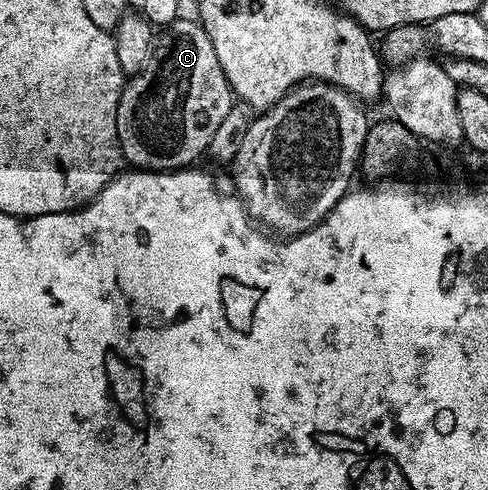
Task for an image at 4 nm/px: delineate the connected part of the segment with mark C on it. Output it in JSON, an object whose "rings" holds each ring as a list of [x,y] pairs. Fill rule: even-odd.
{"rings":[[[197,20],[173,21],[165,26],[163,33],[166,34],[163,37],[161,34],[155,40],[146,66],[123,84],[116,107],[118,145],[122,149],[123,158],[129,164],[131,161],[134,169],[169,171],[193,166],[197,162],[194,160],[209,150],[212,135],[219,130],[220,123],[227,118],[229,109],[236,102],[234,91],[220,67],[220,59],[216,59],[212,39],[208,39]]]}

